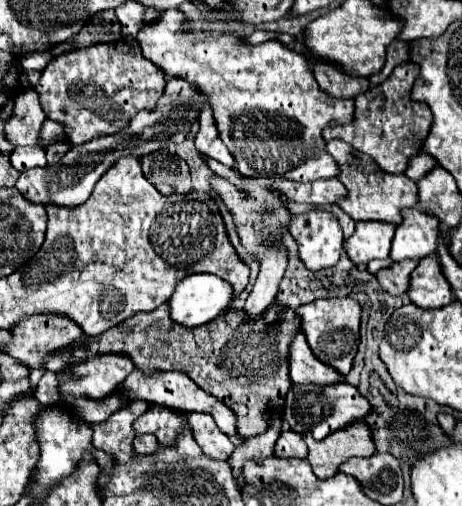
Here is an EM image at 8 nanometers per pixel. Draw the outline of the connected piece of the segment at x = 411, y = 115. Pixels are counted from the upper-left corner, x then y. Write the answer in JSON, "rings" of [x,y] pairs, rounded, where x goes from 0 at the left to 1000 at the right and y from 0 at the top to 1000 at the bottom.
{"rings":[[[892,121],[853,132],[844,152],[827,168],[801,172],[788,188],[775,188],[775,200],[766,196],[771,219],[762,243],[710,251],[697,259],[697,271],[706,271],[710,279],[714,275],[749,279],[771,298],[801,306],[818,322],[818,330],[827,330],[827,338],[874,342],[887,310],[913,298],[913,287],[935,247],[935,223],[926,208],[896,204],[887,196],[887,176],[900,152],[905,152],[905,128],[896,128]]]}

